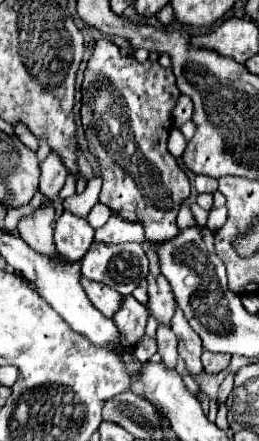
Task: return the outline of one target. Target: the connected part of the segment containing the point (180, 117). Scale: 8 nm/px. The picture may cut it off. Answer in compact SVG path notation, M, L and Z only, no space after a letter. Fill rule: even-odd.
M181 95L175 103L175 109L173 109L173 125L175 127L181 127L185 121L189 121L193 115L193 103L189 97Z

